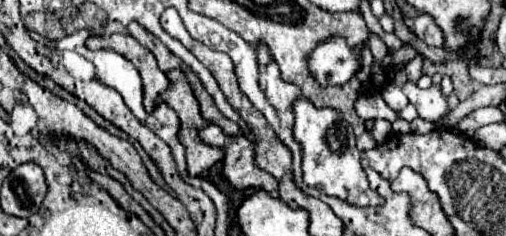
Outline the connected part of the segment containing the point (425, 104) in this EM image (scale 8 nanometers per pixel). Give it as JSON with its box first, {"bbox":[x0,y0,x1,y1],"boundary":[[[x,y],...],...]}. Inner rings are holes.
{"bbox":[402,81,447,122],"boundary":[[[407,81],[402,89],[407,94],[409,102],[417,108],[419,118],[423,118],[427,122],[435,122],[445,114],[447,100],[441,94],[441,86],[431,86],[427,90],[421,90],[421,88],[417,88],[417,84]]]}

